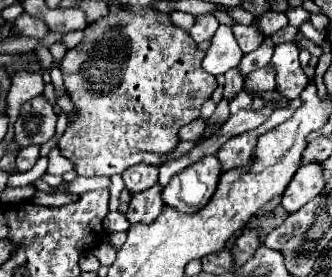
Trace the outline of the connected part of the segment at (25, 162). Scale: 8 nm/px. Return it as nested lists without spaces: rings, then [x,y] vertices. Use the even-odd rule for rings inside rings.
[[[25,147],[25,149],[21,149],[19,155],[17,155],[17,167],[19,167],[19,171],[23,171],[23,173],[29,171],[37,163],[39,151],[41,151],[41,147]]]

